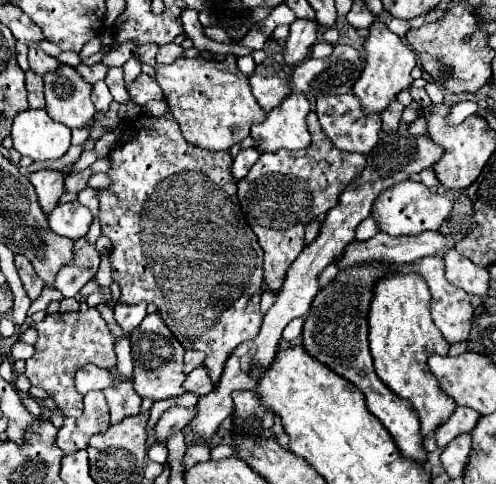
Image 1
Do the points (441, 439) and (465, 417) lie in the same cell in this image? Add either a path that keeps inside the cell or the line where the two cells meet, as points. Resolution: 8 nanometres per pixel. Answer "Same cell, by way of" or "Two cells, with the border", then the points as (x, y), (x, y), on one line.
Same cell, by way of (450, 425)

